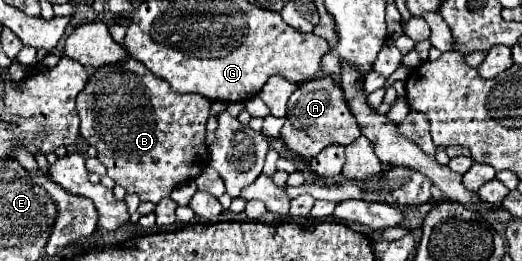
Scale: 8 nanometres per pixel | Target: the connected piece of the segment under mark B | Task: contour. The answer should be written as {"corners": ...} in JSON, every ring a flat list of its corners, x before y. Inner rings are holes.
{"corners":[[125,58,123,62,115,62,113,66,99,66,99,70,91,72,87,86,77,96,77,114,81,118,79,134,87,140,87,144,99,150,97,158,105,164,109,178,113,178,129,194,137,192,141,202,159,204,163,198,169,198,177,184,197,178,209,164,209,148,205,142,205,124,209,118,209,108,211,104,207,98,199,94,175,94,163,78,153,76,139,60],[165,96,179,96,175,104,171,104,171,118,169,106,165,116]]}

